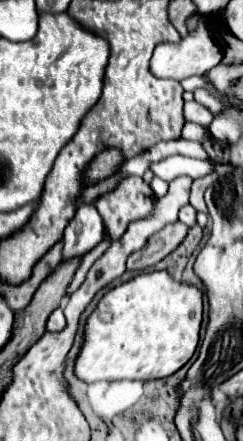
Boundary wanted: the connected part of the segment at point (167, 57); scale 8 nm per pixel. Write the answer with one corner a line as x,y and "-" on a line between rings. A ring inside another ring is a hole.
202,18
198,30
182,38
178,44
158,44
150,60
152,74
170,80
184,80
194,74
208,74
208,70
212,70
220,62
222,52
212,38
206,22
208,18

